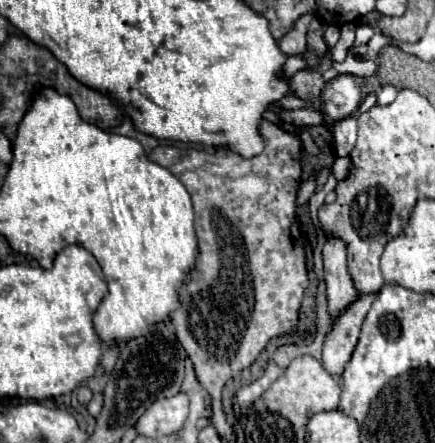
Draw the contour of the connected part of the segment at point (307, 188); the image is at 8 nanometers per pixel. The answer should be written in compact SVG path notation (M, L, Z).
M312 176L310 180L302 182L300 184L300 190L298 190L298 198L296 198L296 206L302 206L308 202L308 198L314 194L314 188L316 188L316 176Z

